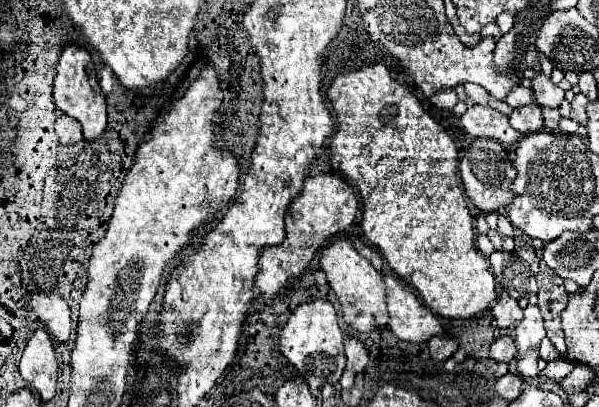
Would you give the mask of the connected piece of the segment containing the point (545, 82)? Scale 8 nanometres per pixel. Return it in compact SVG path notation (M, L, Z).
M538 74L532 78L532 90L536 96L536 102L546 108L560 108L564 100L564 90L560 90L548 76Z

